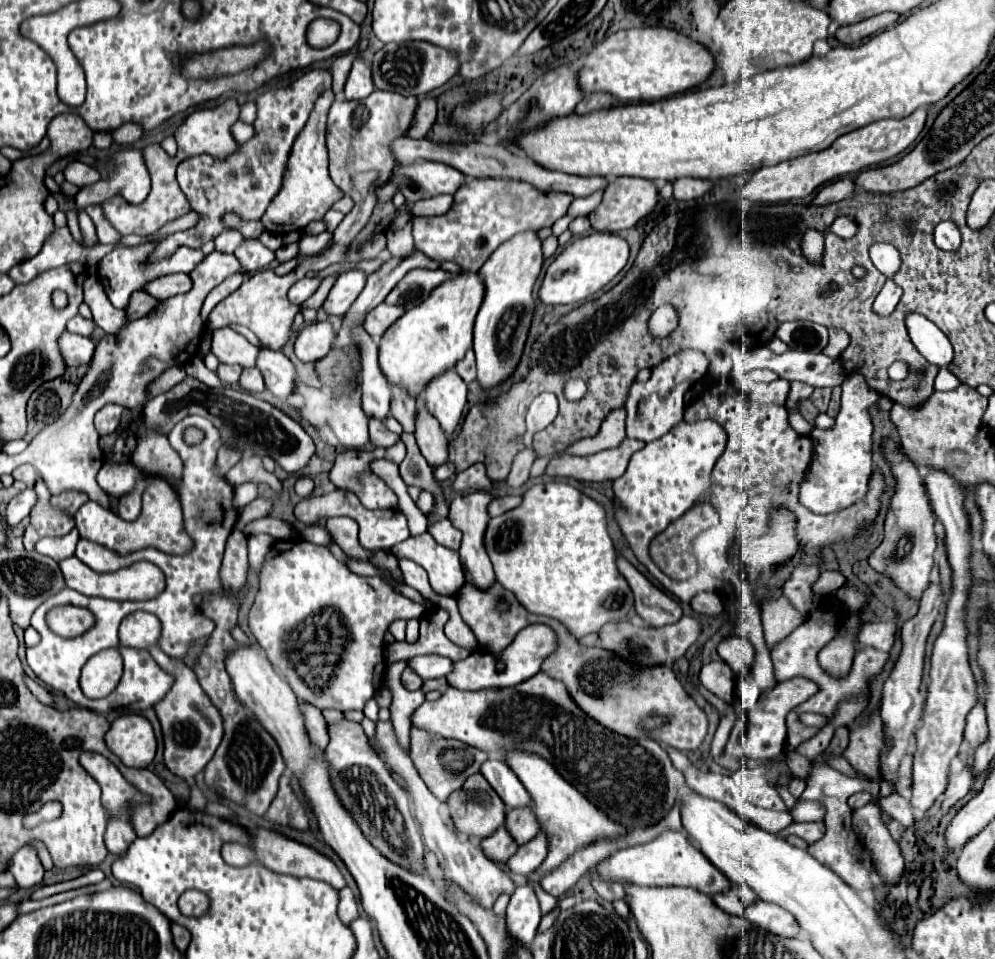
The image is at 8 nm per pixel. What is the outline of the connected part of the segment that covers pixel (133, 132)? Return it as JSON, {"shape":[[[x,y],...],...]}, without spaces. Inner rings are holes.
{"shape":[[[124,124],[124,126],[120,126],[118,130],[112,132],[114,142],[116,144],[122,144],[122,146],[134,144],[140,136],[142,136],[142,128],[138,124]]]}

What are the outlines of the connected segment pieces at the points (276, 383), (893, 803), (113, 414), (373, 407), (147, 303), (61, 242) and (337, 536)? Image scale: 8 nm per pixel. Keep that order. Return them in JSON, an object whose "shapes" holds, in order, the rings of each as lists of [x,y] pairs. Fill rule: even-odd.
{"shapes":[[[[260,350],[256,368],[262,372],[266,388],[276,398],[288,398],[292,394],[296,370],[294,364],[280,350]]],[[[890,794],[879,799],[886,801],[886,812],[892,818],[900,820],[905,827],[912,827],[916,824],[916,812],[914,812],[914,808],[910,806],[908,800],[904,800],[902,796],[896,796],[896,794]]],[[[106,404],[102,410],[98,410],[98,414],[94,418],[94,426],[96,426],[98,434],[100,436],[112,434],[120,424],[122,412],[124,412],[124,408],[118,406],[118,404]]],[[[356,328],[356,344],[360,344],[360,388],[362,388],[362,408],[366,416],[384,420],[390,414],[392,388],[384,380],[378,364],[378,346],[364,332]]],[[[144,290],[132,292],[132,300],[128,302],[128,308],[126,308],[126,318],[128,320],[136,320],[140,316],[146,316],[156,304],[158,304],[156,298],[148,296]]],[[[56,228],[52,238],[46,240],[42,252],[34,256],[34,258],[30,258],[28,262],[22,262],[22,264],[14,266],[8,272],[8,276],[16,284],[28,284],[40,272],[58,268],[70,264],[70,262],[80,262],[82,266],[90,268],[90,266],[98,264],[113,249],[114,245],[110,244],[96,244],[92,248],[80,246],[78,242],[74,242],[68,228]]],[[[328,518],[326,520],[326,530],[330,532],[332,540],[352,558],[358,560],[370,560],[372,552],[364,550],[358,544],[358,532],[356,532],[356,522],[350,518]]]]}

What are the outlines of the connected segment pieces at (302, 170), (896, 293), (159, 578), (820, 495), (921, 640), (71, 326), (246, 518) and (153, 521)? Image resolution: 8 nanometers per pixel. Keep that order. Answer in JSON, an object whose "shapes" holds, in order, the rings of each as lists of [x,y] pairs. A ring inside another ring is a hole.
{"shapes":[[[[322,94],[316,100],[308,116],[308,124],[300,130],[296,142],[292,144],[292,152],[288,156],[288,168],[284,170],[284,188],[280,188],[276,200],[272,200],[268,212],[264,212],[262,216],[262,224],[266,226],[268,232],[286,234],[292,230],[304,230],[310,222],[322,220],[324,214],[332,208],[332,204],[344,196],[344,192],[332,182],[328,174],[326,116],[332,102],[334,102],[334,94]]],[[[888,280],[874,302],[874,312],[878,316],[888,316],[896,308],[896,304],[900,302],[900,296],[902,296],[902,288],[896,286],[894,280]]],[[[70,556],[70,558],[66,558],[66,560],[60,562],[60,568],[62,568],[62,574],[66,578],[66,586],[72,588],[72,590],[78,590],[80,594],[89,597],[100,597],[119,601],[148,600],[156,598],[165,589],[166,584],[163,572],[157,566],[152,566],[150,562],[136,562],[136,564],[114,573],[100,573],[95,572],[92,568],[88,568],[76,556]]],[[[861,374],[847,376],[842,384],[842,408],[836,416],[836,426],[832,430],[814,428],[810,432],[814,444],[812,468],[800,484],[800,504],[814,514],[832,514],[844,510],[868,492],[868,482],[872,476],[872,418],[868,408],[874,406],[878,394],[868,388]]],[[[932,580],[928,590],[924,590],[922,598],[920,598],[920,610],[914,618],[910,618],[908,622],[904,622],[902,626],[902,654],[900,660],[896,662],[894,672],[890,674],[890,678],[884,684],[884,694],[882,694],[882,710],[880,710],[880,718],[884,724],[884,748],[880,750],[880,776],[882,780],[890,782],[894,786],[894,792],[898,790],[898,768],[902,758],[906,756],[906,748],[908,748],[908,740],[914,734],[914,726],[920,718],[920,712],[924,708],[924,698],[920,696],[920,678],[922,678],[922,664],[924,664],[924,646],[926,646],[926,636],[930,634],[930,628],[934,624],[934,620],[938,618],[938,612],[944,604],[944,592],[938,580]]],[[[80,314],[74,316],[74,318],[66,324],[66,330],[74,332],[74,334],[84,334],[84,336],[90,336],[90,334],[92,334],[92,328],[94,328],[94,322],[82,318]]],[[[256,498],[252,504],[248,504],[248,506],[238,514],[238,519],[235,525],[236,528],[243,531],[244,526],[246,526],[248,522],[256,520],[256,518],[264,518],[264,516],[268,516],[270,506],[272,506],[272,502],[268,502],[266,498]]],[[[152,478],[146,486],[142,496],[142,510],[140,516],[134,522],[122,520],[118,514],[112,514],[112,510],[102,508],[96,502],[86,502],[76,514],[76,528],[80,532],[80,538],[92,540],[96,544],[102,544],[118,554],[130,554],[144,548],[158,548],[166,554],[188,554],[192,550],[192,538],[184,530],[184,516],[178,496],[174,494],[172,486],[166,484],[164,478]]]]}

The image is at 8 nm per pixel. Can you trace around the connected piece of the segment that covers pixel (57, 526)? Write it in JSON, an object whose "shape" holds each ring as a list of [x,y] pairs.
{"shape":[[[40,476],[34,484],[34,490],[36,490],[38,502],[30,512],[30,524],[26,526],[26,532],[24,532],[26,550],[34,550],[36,540],[42,536],[64,536],[74,528],[72,516],[66,510],[50,504],[50,492],[44,480],[40,480]]]}

